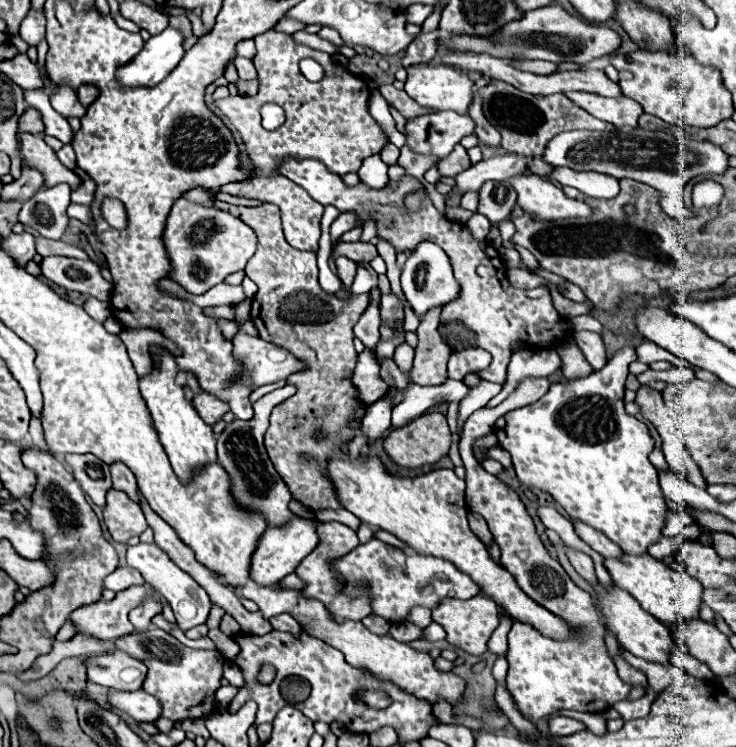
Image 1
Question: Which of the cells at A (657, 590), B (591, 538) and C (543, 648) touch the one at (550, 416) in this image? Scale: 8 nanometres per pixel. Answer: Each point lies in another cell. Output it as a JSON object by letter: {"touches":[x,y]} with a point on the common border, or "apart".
{"A":{"touches":[635,554]},"B":{"touches":[601,533]},"C":{"touches":[520,407]}}

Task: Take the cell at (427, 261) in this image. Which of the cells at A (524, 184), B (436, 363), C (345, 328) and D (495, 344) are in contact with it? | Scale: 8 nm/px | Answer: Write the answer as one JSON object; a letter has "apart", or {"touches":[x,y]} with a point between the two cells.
{"A":"apart","B":{"touches":[431,308]},"C":"apart","D":{"touches":[449,261]}}

